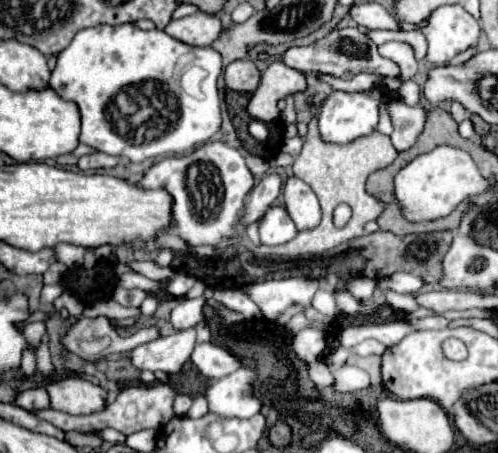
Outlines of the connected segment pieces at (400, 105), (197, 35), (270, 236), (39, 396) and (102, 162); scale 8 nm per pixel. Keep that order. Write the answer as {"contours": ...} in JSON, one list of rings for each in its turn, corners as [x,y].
{"contours":[[[[392,100],[388,108],[394,124],[392,144],[398,152],[406,152],[408,148],[414,146],[414,142],[422,132],[426,110],[420,106],[408,106],[402,100]]],[[[196,12],[192,16],[172,20],[164,28],[164,32],[168,36],[174,36],[176,40],[182,40],[184,44],[190,44],[190,46],[210,46],[220,36],[222,26],[216,16]]],[[[272,206],[266,210],[260,222],[260,242],[262,244],[284,244],[296,236],[296,226],[290,214],[282,206]]],[[[34,386],[28,390],[22,390],[16,394],[14,404],[18,404],[24,410],[38,410],[38,408],[48,408],[48,392],[44,390],[44,386]]],[[[94,152],[94,154],[82,156],[78,160],[78,166],[80,166],[80,170],[96,170],[96,168],[112,168],[118,162],[120,162],[118,156],[110,156],[110,154],[104,154],[104,152]]]]}

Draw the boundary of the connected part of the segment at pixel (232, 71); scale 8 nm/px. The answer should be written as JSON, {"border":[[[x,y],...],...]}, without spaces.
{"border":[[[248,58],[234,60],[224,70],[224,82],[230,90],[254,92],[258,88],[258,82],[260,82],[260,72],[254,66],[254,62]]]}

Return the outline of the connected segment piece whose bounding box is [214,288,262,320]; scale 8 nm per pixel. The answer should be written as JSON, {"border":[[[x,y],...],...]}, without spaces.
{"border":[[[226,288],[226,290],[216,290],[214,292],[214,300],[218,304],[222,304],[224,308],[242,314],[246,320],[252,318],[260,318],[260,308],[240,290],[240,288]]]}

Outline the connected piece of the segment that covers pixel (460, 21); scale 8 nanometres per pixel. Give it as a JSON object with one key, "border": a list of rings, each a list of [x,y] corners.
{"border":[[[460,4],[436,8],[420,32],[428,40],[426,60],[442,66],[448,64],[458,52],[474,46],[480,36],[480,24]]]}

